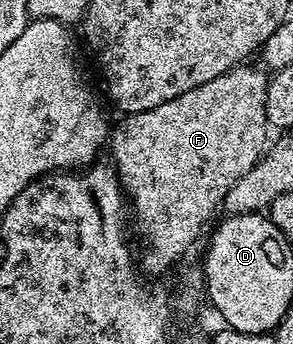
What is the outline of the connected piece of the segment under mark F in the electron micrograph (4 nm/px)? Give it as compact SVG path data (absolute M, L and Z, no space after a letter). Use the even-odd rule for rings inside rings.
M241 63L210 79L210 83L202 83L202 87L194 87L150 111L121 116L117 125L115 122L110 133L110 161L120 178L127 204L131 206L131 216L132 213L136 216L136 225L144 232L148 245L140 262L143 272L162 273L174 264L199 239L204 224L216 208L223 206L224 197L234 183L265 154L270 141L266 119L269 74L260 69L255 69L252 63Z

